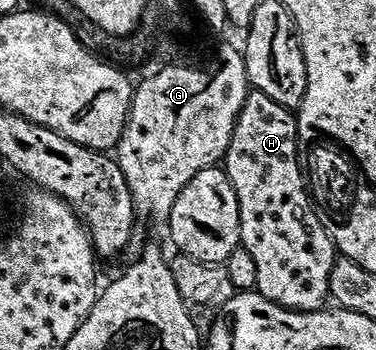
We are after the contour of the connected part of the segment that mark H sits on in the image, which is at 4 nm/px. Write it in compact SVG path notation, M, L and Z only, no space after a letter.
M256 89L248 93L242 109L247 112L247 126L245 130L238 126L232 134L230 147L223 158L223 170L237 192L240 245L255 260L256 287L263 298L290 310L311 313L324 309L330 299L332 272L339 253L330 225L325 224L333 218L330 203L323 200L318 206L310 191L313 182L305 172L307 154L300 137L298 117L294 111L285 109Z

